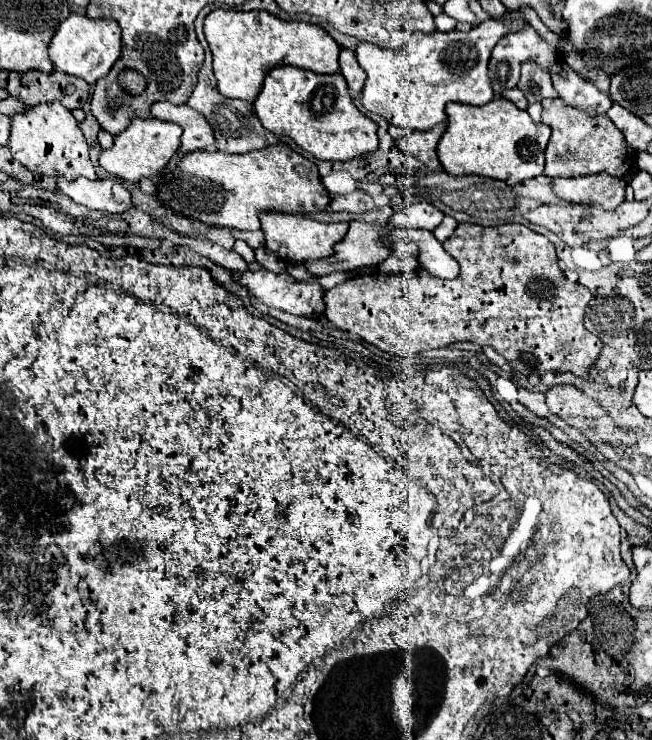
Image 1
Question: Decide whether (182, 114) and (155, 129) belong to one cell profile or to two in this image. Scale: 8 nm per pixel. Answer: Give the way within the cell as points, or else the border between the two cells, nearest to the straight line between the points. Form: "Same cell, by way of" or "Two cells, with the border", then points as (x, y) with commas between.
Two cells, with the border (151, 116), (156, 119), (177, 123), (182, 127), (183, 135), (181, 136), (181, 147), (179, 152), (177, 152), (177, 157)

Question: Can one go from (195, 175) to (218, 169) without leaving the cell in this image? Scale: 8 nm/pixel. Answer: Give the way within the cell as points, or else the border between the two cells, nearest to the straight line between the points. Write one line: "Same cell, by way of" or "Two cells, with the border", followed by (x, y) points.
Same cell, by way of (206, 173)

